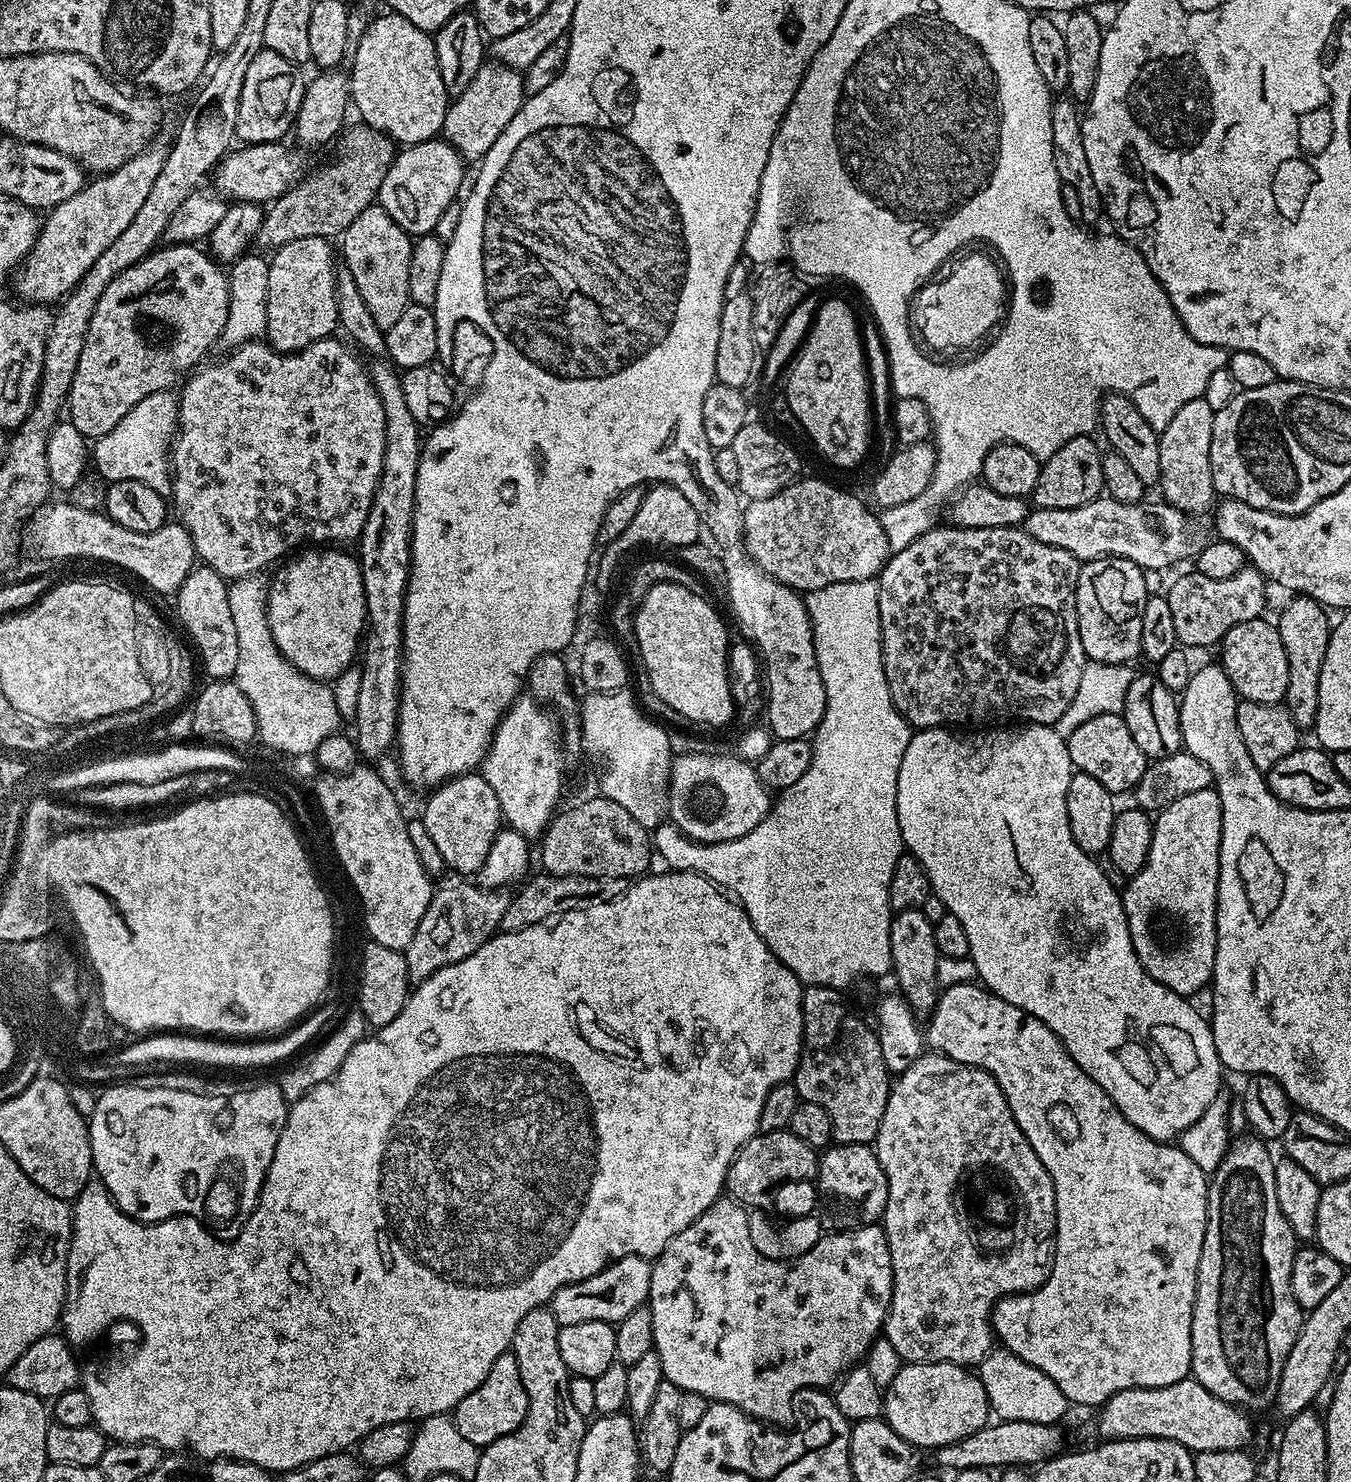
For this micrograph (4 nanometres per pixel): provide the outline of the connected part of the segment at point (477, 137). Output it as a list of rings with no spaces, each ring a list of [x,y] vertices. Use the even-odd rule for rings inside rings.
[[[485,62],[471,79],[466,90],[462,90],[448,106],[442,129],[443,139],[454,146],[454,150],[466,162],[479,162],[484,155],[498,142],[498,134],[510,126],[510,118],[518,114],[526,99],[524,78],[517,69]]]

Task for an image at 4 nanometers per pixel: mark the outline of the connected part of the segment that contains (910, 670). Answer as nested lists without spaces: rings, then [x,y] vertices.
[[[937,526],[926,534],[914,538],[910,546],[892,552],[884,569],[880,571],[878,583],[878,614],[880,615],[880,653],[884,659],[886,686],[890,690],[892,705],[908,721],[913,729],[939,728],[941,726],[984,726],[995,716],[1009,716],[1012,722],[1055,725],[1066,706],[1078,694],[1078,682],[1086,657],[1082,650],[1082,638],[1078,634],[1076,617],[1076,587],[1080,577],[1081,561],[1058,546],[1046,546],[1038,538],[1030,538],[1023,527],[1014,528],[960,528]]]

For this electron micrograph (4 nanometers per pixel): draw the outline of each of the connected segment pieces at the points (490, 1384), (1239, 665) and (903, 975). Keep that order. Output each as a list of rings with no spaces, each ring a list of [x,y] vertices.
[[[511,1350],[504,1352],[490,1366],[490,1374],[482,1381],[478,1390],[470,1390],[462,1402],[454,1409],[454,1419],[458,1431],[466,1442],[474,1442],[477,1446],[493,1444],[498,1438],[518,1430],[526,1418],[528,1395],[526,1386],[522,1386],[522,1374],[518,1374],[518,1358],[514,1358]]]
[[[1268,618],[1238,622],[1224,635],[1222,666],[1234,686],[1240,700],[1278,704],[1283,701],[1288,681],[1288,663],[1286,649],[1282,646],[1279,627]]]
[[[908,908],[905,912],[897,912],[892,917],[892,923],[888,925],[890,942],[888,943],[888,955],[890,968],[896,971],[896,984],[899,995],[911,1006],[917,1014],[931,1013],[935,1009],[938,999],[938,962],[941,954],[934,942],[934,930],[932,924],[918,908]]]

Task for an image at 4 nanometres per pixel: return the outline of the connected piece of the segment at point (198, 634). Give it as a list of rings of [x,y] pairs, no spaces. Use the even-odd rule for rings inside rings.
[[[193,567],[186,582],[182,582],[182,586],[175,592],[174,600],[176,600],[176,612],[180,615],[180,624],[188,631],[189,638],[196,643],[196,648],[200,651],[200,660],[204,663],[205,670],[209,672],[209,677],[212,680],[235,677],[238,666],[238,633],[234,630],[234,617],[230,615],[228,584],[224,577],[218,575],[213,568]]]

